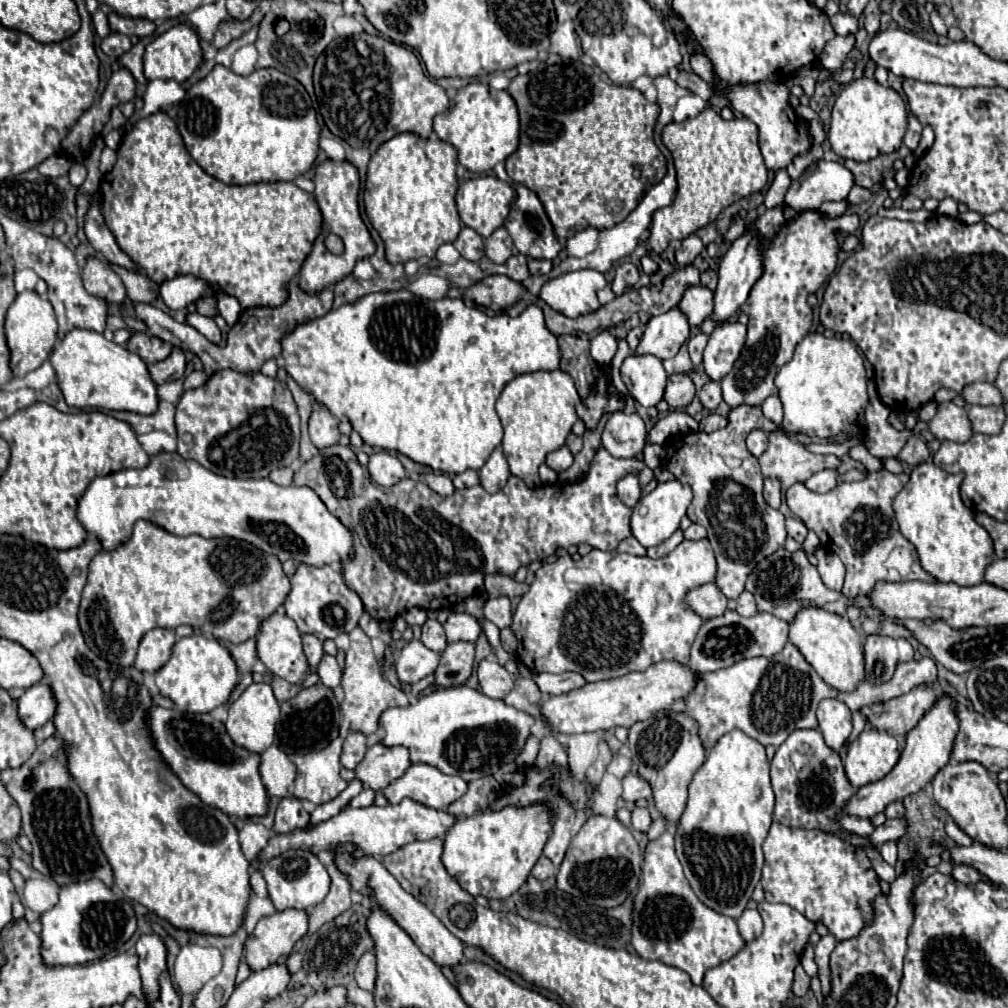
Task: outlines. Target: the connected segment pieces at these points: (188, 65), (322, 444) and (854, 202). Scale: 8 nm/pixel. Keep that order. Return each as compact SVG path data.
M178 24L154 38L144 52L144 76L152 80L188 80L202 60L196 32Z
M320 406L320 410L312 412L308 426L310 426L310 440L318 450L334 446L340 438L338 420L324 406Z
M854 186L854 188L850 190L850 194L848 194L850 206L858 206L858 204L870 200L870 198L872 198L872 192L870 192L868 188L862 188L862 186Z

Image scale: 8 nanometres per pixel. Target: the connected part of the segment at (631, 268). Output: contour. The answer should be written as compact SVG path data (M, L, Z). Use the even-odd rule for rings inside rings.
M624 262L616 268L616 276L612 280L612 292L616 296L624 294L628 288L634 288L634 284L638 282L638 268L632 262Z

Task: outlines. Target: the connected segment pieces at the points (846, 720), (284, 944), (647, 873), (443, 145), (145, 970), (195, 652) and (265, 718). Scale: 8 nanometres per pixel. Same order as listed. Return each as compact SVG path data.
M826 698L820 702L816 716L818 716L818 728L824 734L826 744L832 750L840 750L852 732L850 708L838 698Z
M284 910L258 920L252 934L244 942L246 964L252 972L268 968L276 960L286 958L296 940L308 930L308 914L304 910Z
M666 830L658 840L648 842L644 852L644 866L642 866L642 878L640 888L634 898L634 926L632 926L632 946L644 960L658 960L662 964L680 968L690 974L694 984L702 984L706 970L718 966L720 962L730 960L736 952L744 948L744 940L736 928L736 920L728 918L724 914L718 914L704 906L692 888L688 886L688 880L682 872L682 864L674 852L674 836L670 830Z
M412 132L396 134L386 140L368 164L368 178L364 188L364 206L370 222L378 230L386 246L386 260L390 264L404 264L422 256L434 258L438 246L454 242L460 234L460 216L456 210L456 164L458 152L452 144L440 138L422 138Z
M144 934L136 942L138 968L142 976L142 992L146 1000L158 1000L158 976L166 970L166 946L158 934Z
M200 632L180 638L174 648L170 660L156 670L156 684L162 696L170 698L174 706L182 712L212 712L216 706L228 702L230 692L238 684L238 668L232 660L230 652L220 646L216 638L206 638Z
M260 682L260 684L250 684L242 692L242 696L230 706L228 718L224 724L226 724L226 730L228 730L230 738L234 740L234 744L260 754L266 748L270 748L270 744L274 742L274 728L276 728L278 716L280 716L280 706L272 694L272 688L264 682Z

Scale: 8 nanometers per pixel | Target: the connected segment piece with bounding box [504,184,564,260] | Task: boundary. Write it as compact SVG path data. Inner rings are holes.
M516 184L516 192L516 212L510 212L508 220L504 222L504 228L512 236L514 246L524 256L532 256L538 260L554 260L564 250L564 244L556 238L542 202L532 190L522 184Z

